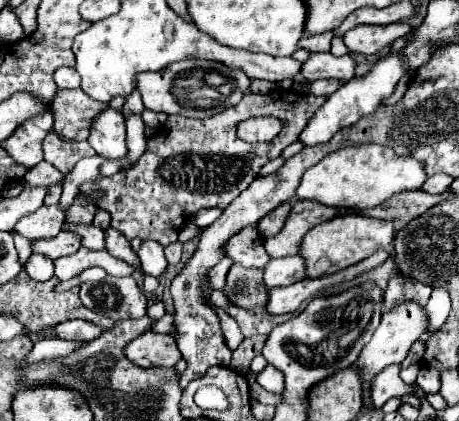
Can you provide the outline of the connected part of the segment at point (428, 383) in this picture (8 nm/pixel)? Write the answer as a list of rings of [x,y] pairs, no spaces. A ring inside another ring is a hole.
[[[423,367],[417,375],[417,381],[415,381],[425,393],[435,393],[439,391],[441,387],[441,381],[439,381],[439,371],[435,367]]]

